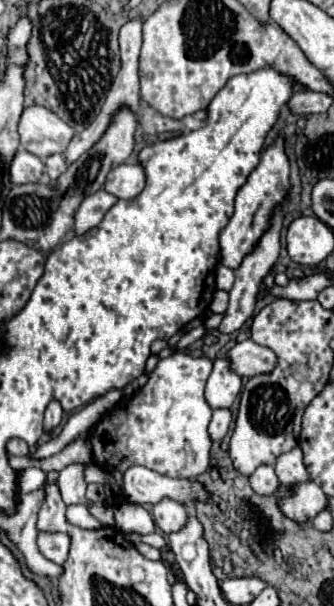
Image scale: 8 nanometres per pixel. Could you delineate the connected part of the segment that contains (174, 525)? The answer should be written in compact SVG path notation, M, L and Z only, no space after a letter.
M162 499L160 503L156 503L154 511L152 511L152 517L154 517L156 527L166 535L170 535L174 531L180 531L188 521L186 507L172 501L172 499Z

